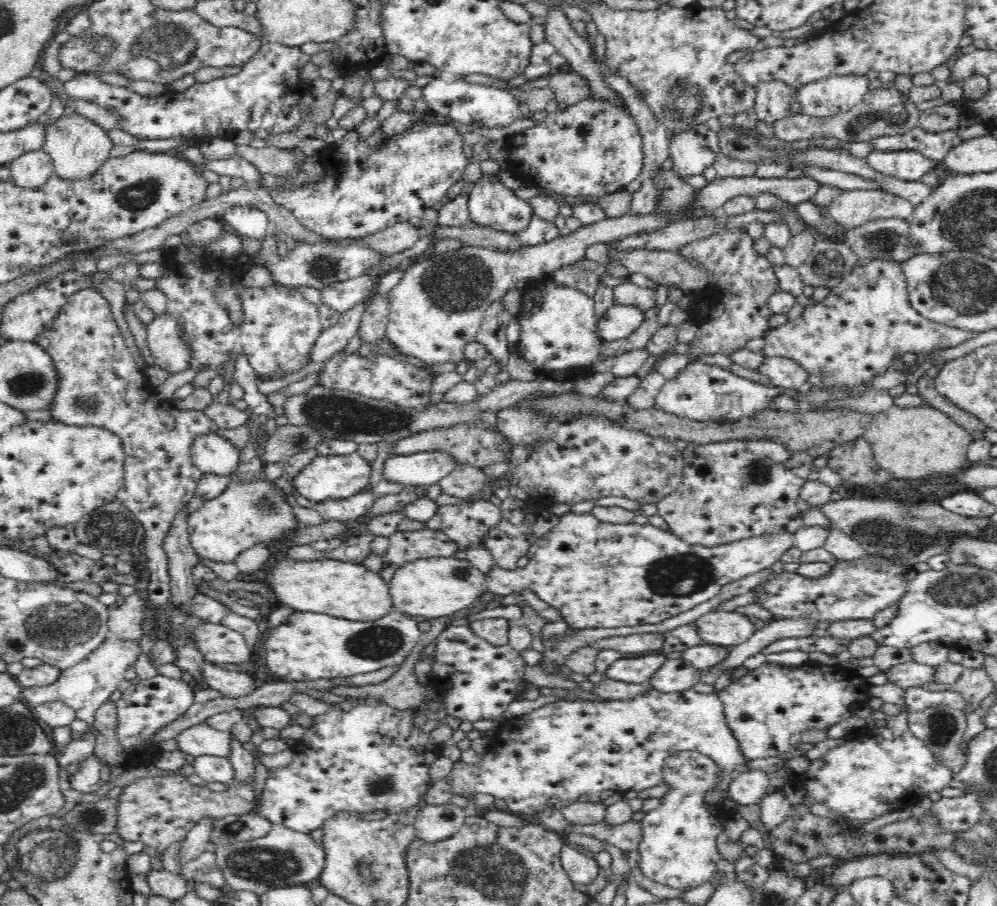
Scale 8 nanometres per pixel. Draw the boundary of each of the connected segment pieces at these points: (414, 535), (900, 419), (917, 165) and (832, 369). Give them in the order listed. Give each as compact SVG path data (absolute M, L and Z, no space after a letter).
M440 530L396 531L388 537L389 545L384 556L387 564L404 566L424 558L451 557L458 550L447 534Z
M894 404L886 412L876 413L872 416L867 424L864 437L872 446L878 465L890 471L896 479L924 478L928 474L956 473L968 464L967 451L974 442L963 426L930 405L904 408Z
M918 150L870 151L863 158L872 168L902 180L917 181L932 169L940 169L934 159Z
M870 260L866 264L854 266L837 287L830 288L830 294L822 302L804 307L800 318L771 328L764 336L766 342L762 352L767 358L783 357L802 367L808 375L804 383L806 389L858 397L874 388L876 378L886 373L896 358L902 359L908 352L916 356L932 355L938 349L954 348L975 337L977 334L973 331L942 325L921 316L911 306L907 280L900 262Z

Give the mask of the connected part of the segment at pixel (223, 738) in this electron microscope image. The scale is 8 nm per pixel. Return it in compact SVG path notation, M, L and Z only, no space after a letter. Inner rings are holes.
M204 723L186 728L175 737L178 748L194 757L204 754L229 757L232 738L229 731L219 731Z

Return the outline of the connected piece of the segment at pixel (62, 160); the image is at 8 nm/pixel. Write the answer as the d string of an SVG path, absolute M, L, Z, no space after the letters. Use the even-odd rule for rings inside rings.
M74 113L62 115L54 126L48 126L42 149L51 156L55 176L62 180L86 180L94 176L96 170L110 158L113 147L106 130Z

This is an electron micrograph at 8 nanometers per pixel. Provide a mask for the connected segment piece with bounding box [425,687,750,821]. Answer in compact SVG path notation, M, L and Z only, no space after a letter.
M650 687L645 693L638 693L631 699L606 699L602 702L598 702L598 700L560 699L553 703L547 703L534 709L530 713L523 714L519 717L514 717L509 720L501 719L500 725L497 728L497 734L490 743L488 752L481 755L481 759L474 764L468 764L462 760L454 762L450 774L444 776L443 779L436 780L436 782L432 784L432 787L429 789L425 798L425 804L439 806L447 804L452 798L454 798L454 796L470 798L470 796L476 797L477 795L486 795L486 797L491 797L496 800L504 800L508 805L506 806L506 811L508 813L520 816L528 821L538 821L536 817L537 812L546 812L546 810L562 811L565 807L577 802L578 798L581 796L602 793L606 790L625 794L628 791L640 792L640 790L646 790L646 788L658 786L658 784L663 783L664 780L662 767L666 758L674 752L690 750L708 755L718 763L718 766L720 766L720 772L725 772L731 776L737 776L744 771L750 770L750 767L748 767L748 764L746 763L748 760L742 756L732 729L727 725L726 715L724 714L724 703L720 700L720 697L716 692L703 694L692 689L678 692L666 692L658 691L654 687Z

